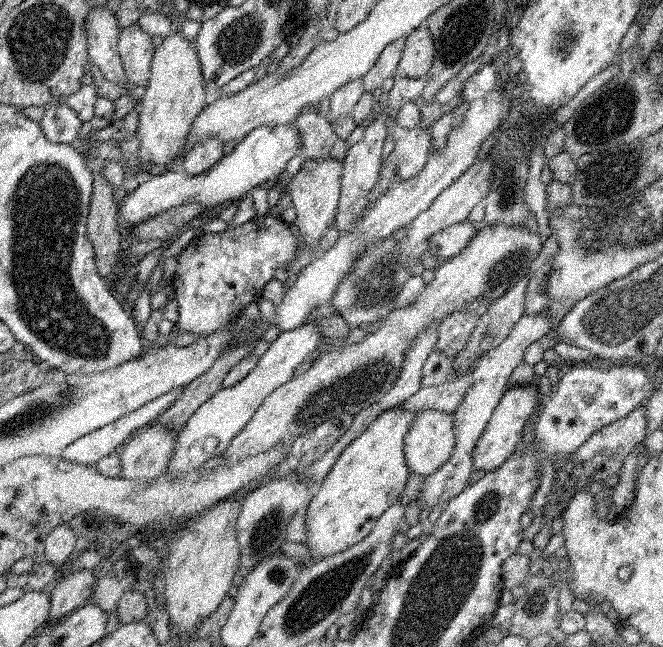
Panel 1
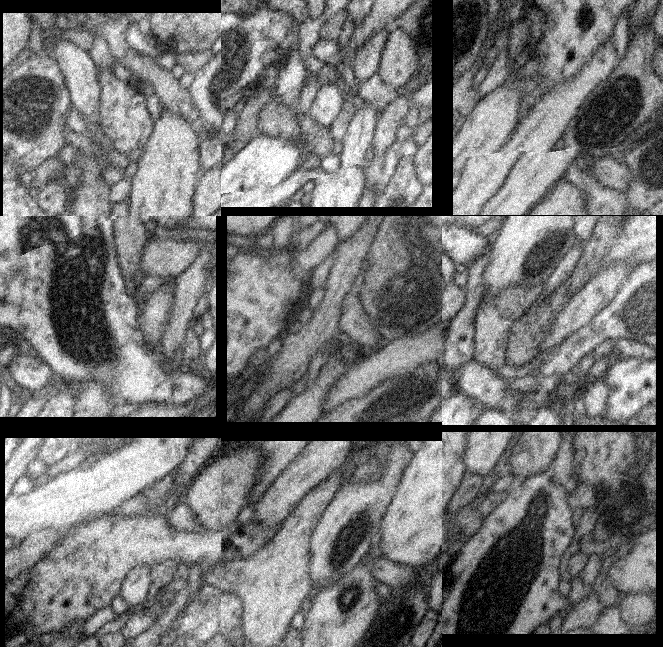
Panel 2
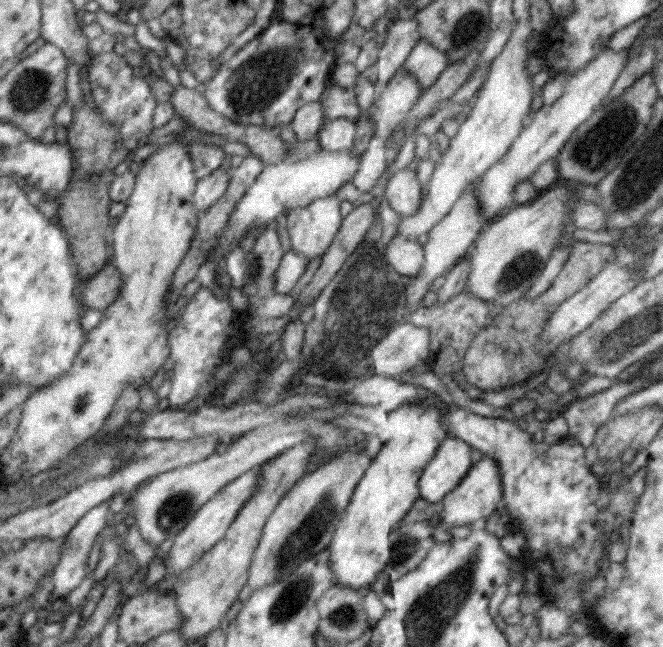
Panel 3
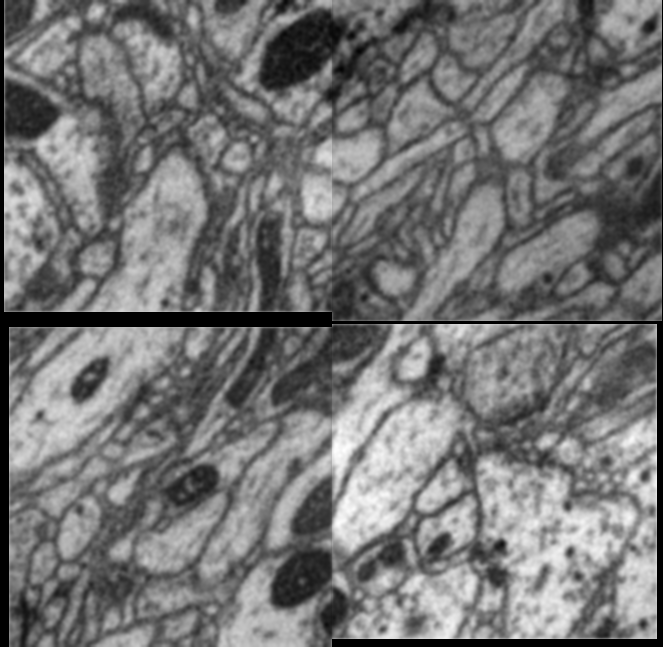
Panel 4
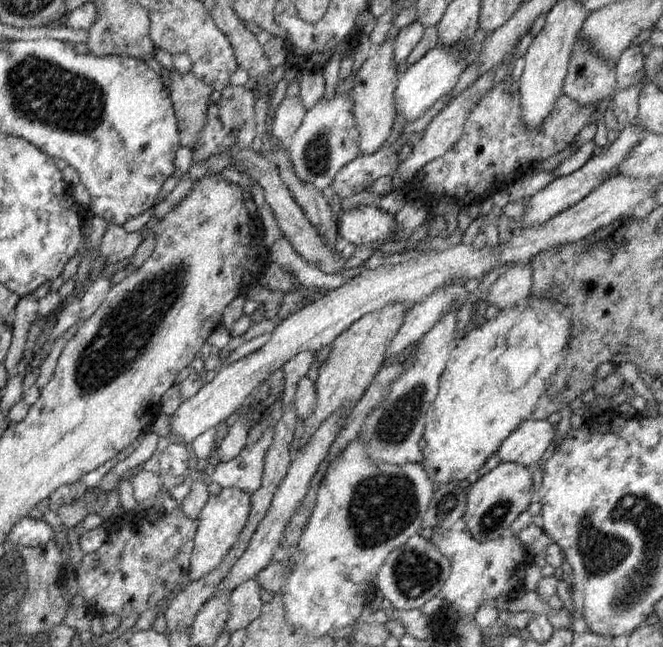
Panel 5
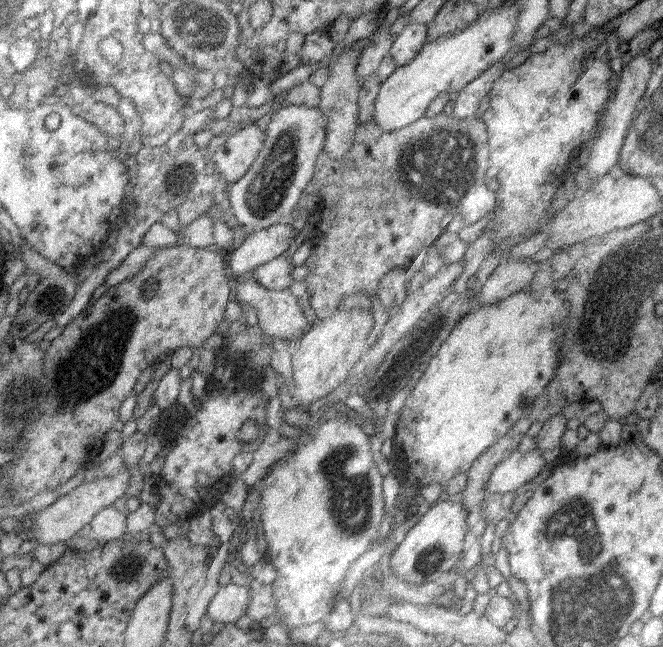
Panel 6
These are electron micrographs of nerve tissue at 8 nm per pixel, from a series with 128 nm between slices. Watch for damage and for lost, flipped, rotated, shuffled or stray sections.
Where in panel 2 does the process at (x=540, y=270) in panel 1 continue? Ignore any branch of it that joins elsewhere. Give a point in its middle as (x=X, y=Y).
(x=605, y=207)

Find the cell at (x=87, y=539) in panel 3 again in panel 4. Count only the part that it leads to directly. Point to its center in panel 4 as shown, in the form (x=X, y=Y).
(x=84, y=522)

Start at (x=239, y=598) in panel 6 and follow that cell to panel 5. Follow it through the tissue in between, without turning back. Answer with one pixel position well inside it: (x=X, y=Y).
(x=246, y=604)

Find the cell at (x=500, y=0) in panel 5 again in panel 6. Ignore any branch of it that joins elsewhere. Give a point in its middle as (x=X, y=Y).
(x=456, y=15)

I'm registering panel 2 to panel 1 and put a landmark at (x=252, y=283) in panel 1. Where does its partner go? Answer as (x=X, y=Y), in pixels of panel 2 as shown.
(x=298, y=303)

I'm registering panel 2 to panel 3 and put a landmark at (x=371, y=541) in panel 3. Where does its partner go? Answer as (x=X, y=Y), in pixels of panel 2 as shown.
(x=435, y=509)

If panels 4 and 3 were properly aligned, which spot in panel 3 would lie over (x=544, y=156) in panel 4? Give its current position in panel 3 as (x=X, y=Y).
(x=533, y=126)

